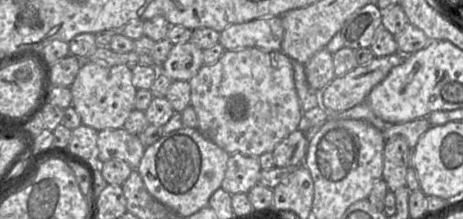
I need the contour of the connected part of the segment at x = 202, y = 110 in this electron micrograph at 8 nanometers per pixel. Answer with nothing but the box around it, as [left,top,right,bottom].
[189,47,309,157]

